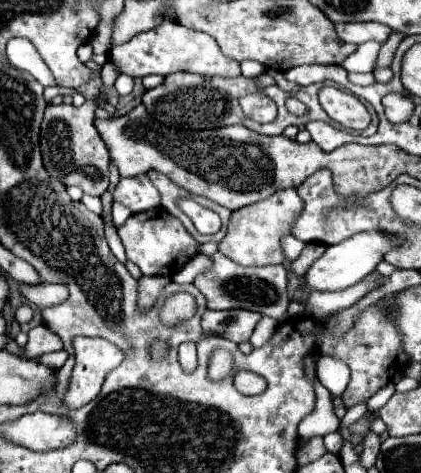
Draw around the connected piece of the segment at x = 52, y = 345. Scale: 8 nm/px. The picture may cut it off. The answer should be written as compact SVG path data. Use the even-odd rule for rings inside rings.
M39 325L39 327L31 329L31 339L25 345L23 355L37 359L37 357L41 357L45 353L59 351L59 349L63 349L63 341L55 333L49 333L49 329L45 325Z

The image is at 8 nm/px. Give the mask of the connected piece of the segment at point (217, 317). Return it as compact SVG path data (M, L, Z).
M229 309L229 311L205 311L203 315L203 333L219 335L233 343L249 341L255 325L259 323L259 313L249 313L247 309Z

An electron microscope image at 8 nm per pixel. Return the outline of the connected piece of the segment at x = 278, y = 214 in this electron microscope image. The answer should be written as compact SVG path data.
M285 189L285 191L277 191L273 197L269 197L265 201L237 209L231 215L227 235L219 245L219 253L223 253L231 261L245 265L245 267L283 263L287 257L281 251L281 237L291 233L295 219L303 211L303 205L305 203L301 203L301 197L297 195L295 189Z

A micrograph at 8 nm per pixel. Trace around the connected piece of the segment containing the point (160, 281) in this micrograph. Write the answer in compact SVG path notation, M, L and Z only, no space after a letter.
M141 277L139 279L139 305L143 309L151 307L153 301L161 295L161 289L165 283L169 283L169 277Z

